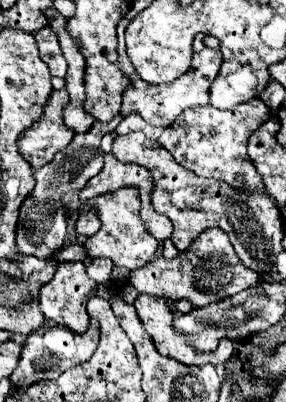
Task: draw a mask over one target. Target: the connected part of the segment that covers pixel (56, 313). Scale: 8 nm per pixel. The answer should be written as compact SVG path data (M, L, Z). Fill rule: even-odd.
M59 262L53 278L49 282L45 282L39 290L39 308L47 320L53 320L53 324L65 326L65 328L81 334L89 326L89 316L87 316L85 304L81 304L81 300L85 296L89 296L89 292L93 292L93 288L97 288L97 282L87 276L83 262Z

